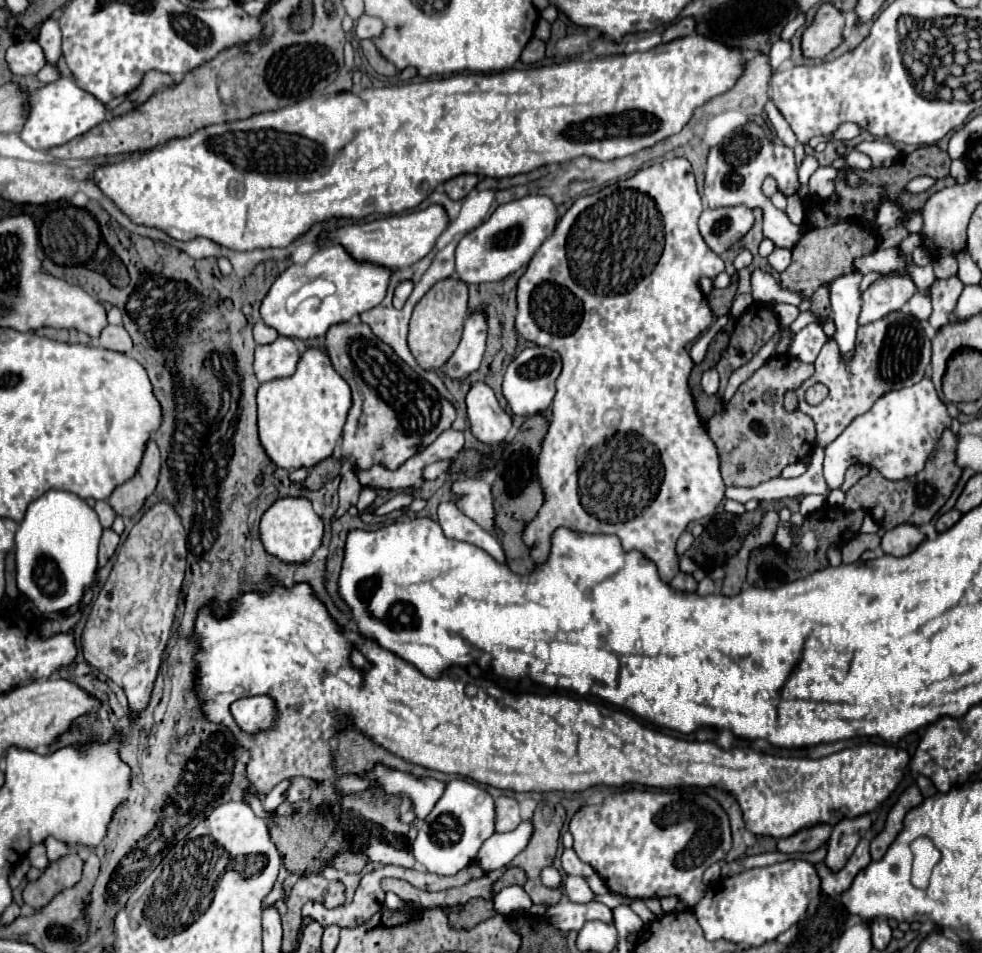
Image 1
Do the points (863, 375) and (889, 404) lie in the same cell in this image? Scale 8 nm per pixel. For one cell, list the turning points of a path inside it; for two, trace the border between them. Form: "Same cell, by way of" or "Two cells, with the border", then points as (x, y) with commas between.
Two cells, with the border (853, 423), (857, 416), (862, 416), (871, 410), (875, 402), (878, 402), (879, 398), (882, 398), (887, 392), (908, 388), (921, 381)

